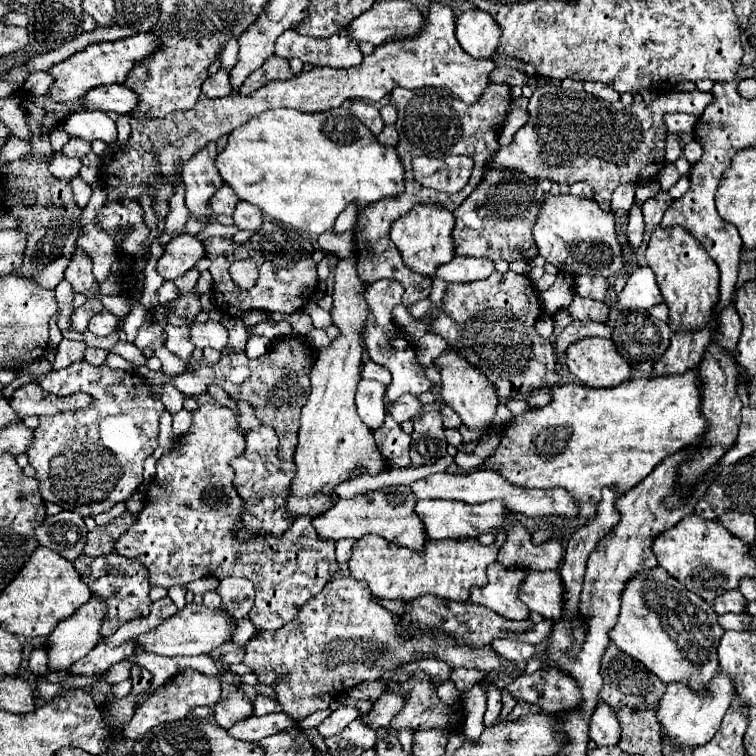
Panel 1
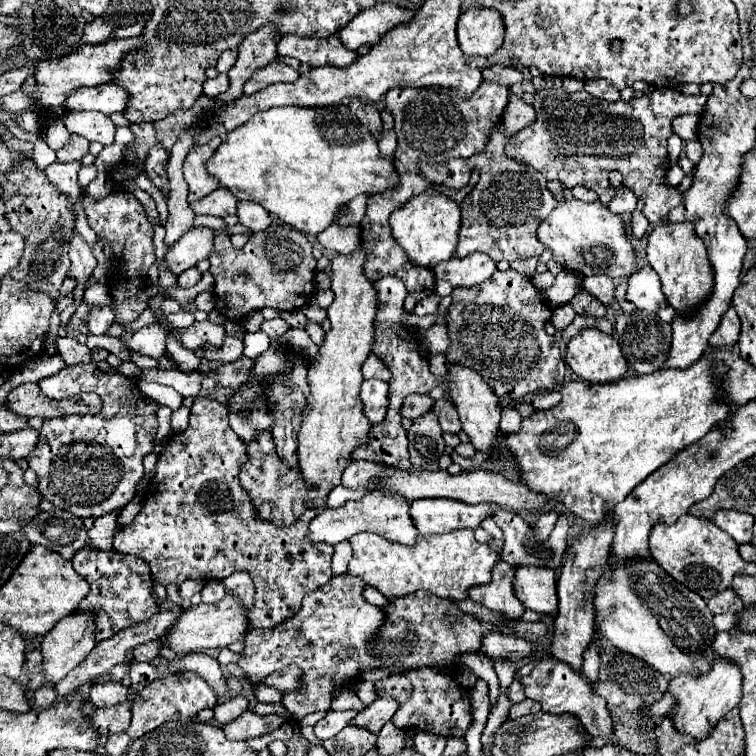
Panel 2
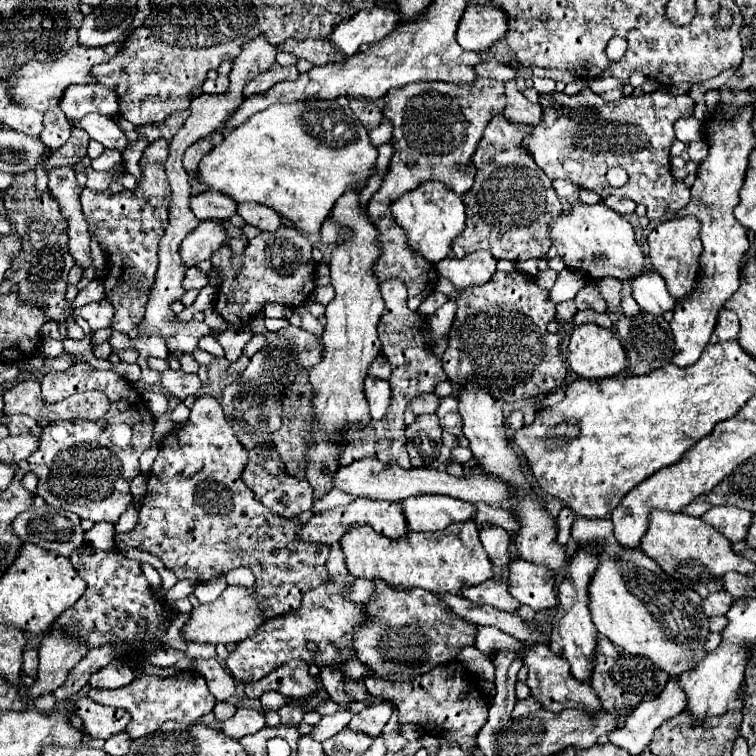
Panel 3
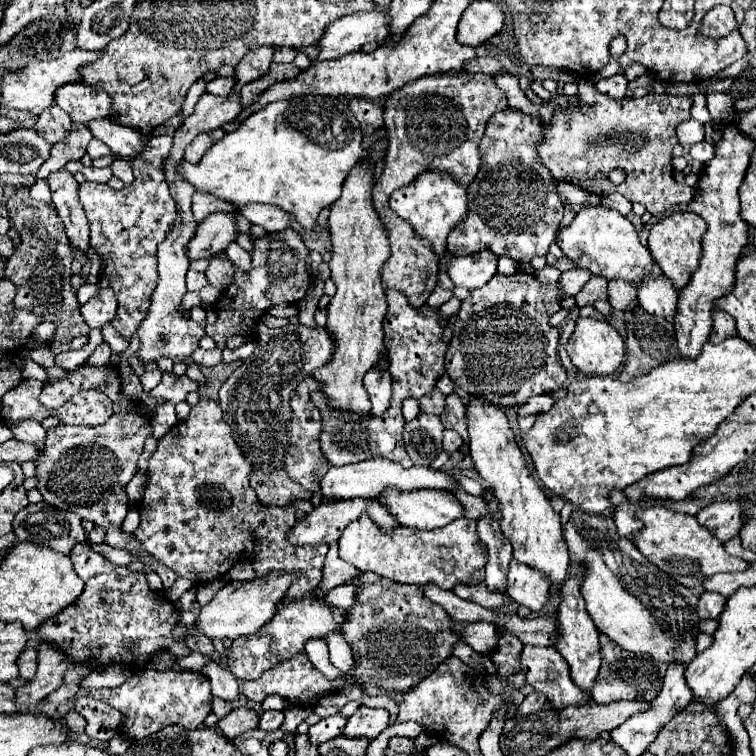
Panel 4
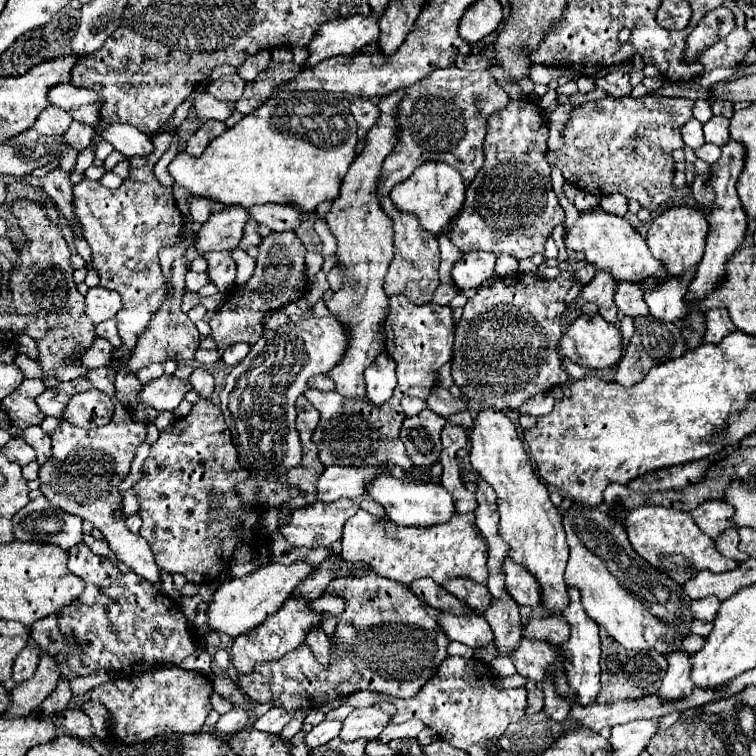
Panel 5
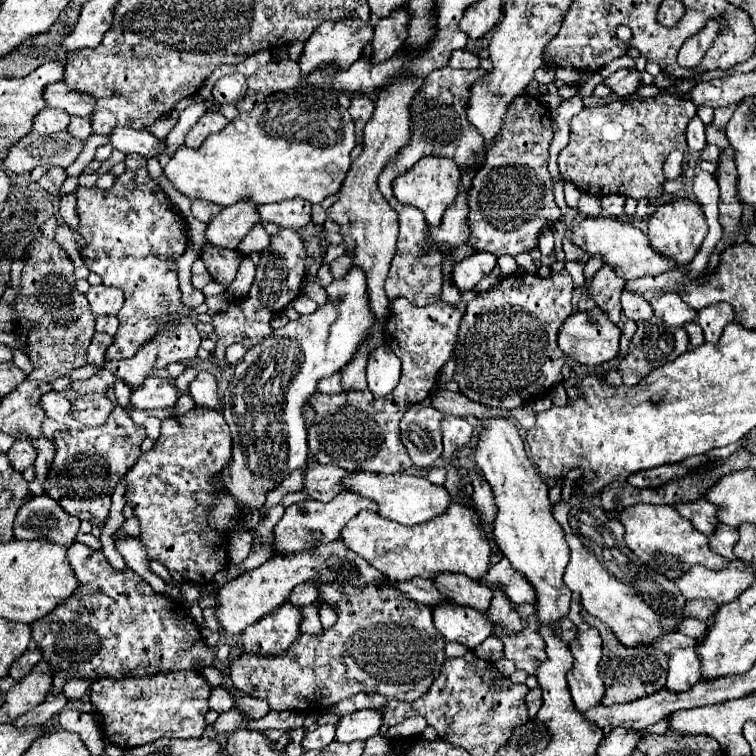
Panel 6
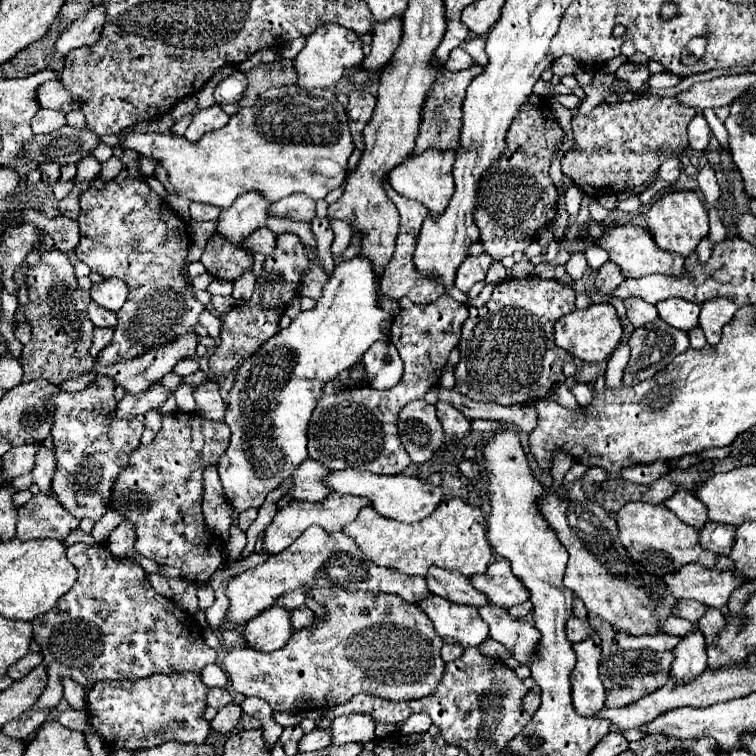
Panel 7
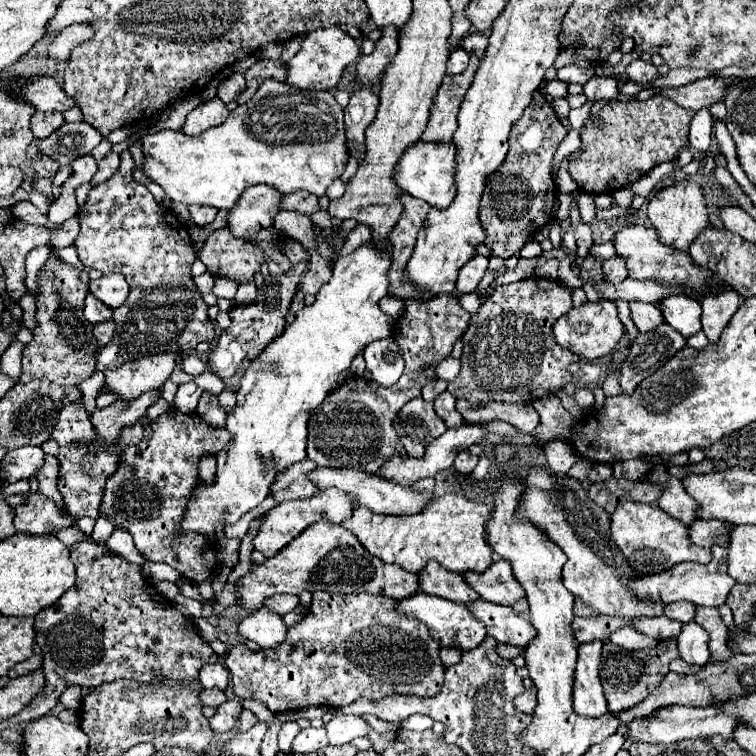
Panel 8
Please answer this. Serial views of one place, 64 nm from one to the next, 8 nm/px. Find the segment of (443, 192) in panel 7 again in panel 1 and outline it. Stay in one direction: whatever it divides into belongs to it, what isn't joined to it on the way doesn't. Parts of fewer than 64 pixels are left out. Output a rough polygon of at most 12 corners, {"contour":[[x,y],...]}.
{"contour":[[416,204],[390,238],[402,262],[434,278],[454,258],[454,214]]}

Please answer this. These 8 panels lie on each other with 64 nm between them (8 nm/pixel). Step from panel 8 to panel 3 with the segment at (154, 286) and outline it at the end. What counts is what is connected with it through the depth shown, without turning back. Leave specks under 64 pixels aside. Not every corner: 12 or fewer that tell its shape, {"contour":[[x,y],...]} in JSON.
{"contour":[[164,138],[136,192],[80,196],[106,252],[112,328],[140,324],[168,224]]}

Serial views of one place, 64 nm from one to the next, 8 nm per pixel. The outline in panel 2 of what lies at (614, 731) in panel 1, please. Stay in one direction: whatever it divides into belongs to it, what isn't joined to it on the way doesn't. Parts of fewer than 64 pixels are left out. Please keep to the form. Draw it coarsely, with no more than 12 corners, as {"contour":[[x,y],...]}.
{"contour":[[534,656],[520,678],[544,712],[577,716],[592,738],[614,734],[606,700],[568,664]]}

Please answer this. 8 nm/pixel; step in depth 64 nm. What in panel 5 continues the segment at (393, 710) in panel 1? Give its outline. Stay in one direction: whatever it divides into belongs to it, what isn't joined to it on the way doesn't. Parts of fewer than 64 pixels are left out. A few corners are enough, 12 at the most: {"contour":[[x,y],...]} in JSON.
{"contour":[[376,706],[354,710],[340,738],[374,740],[390,716]]}

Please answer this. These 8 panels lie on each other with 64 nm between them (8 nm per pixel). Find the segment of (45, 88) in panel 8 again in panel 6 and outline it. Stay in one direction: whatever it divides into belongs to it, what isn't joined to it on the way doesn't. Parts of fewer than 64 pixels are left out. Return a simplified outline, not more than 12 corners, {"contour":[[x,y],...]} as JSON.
{"contour":[[66,82],[46,86],[44,100],[50,108],[70,116],[88,118],[94,100],[86,92],[68,88]]}

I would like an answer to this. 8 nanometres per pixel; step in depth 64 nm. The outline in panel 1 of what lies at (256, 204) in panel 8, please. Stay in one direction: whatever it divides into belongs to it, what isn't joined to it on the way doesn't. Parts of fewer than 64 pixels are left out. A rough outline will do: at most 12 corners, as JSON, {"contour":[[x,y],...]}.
{"contour":[[180,234],[164,246],[156,272],[176,280],[206,256],[204,244]]}

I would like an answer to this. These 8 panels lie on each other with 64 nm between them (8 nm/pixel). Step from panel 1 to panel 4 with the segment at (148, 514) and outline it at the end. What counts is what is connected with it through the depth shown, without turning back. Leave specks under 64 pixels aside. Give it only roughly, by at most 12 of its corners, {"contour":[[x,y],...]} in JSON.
{"contour":[[210,396],[158,440],[134,538],[196,584],[250,560],[320,584]]}

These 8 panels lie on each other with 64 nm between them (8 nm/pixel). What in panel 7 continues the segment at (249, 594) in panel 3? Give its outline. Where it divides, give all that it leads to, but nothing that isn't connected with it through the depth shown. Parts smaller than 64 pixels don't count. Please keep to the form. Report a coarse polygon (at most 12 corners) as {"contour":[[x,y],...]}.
{"contour":[[308,528],[288,550],[232,578],[240,628],[296,588],[432,592],[368,560],[344,532]]}

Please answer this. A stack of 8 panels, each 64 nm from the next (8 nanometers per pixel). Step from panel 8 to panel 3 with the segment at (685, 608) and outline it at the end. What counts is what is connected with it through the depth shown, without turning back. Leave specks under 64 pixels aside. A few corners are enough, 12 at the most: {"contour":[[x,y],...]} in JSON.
{"contour":[[720,590],[704,598],[702,608],[708,616],[722,616],[734,598]]}

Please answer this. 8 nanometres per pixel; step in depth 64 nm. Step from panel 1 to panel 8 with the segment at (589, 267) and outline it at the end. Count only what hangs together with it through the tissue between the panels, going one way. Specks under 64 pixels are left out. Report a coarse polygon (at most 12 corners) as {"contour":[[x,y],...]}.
{"contour":[[654,228],[612,236],[628,276],[682,284],[708,296],[708,276],[690,254],[658,242]]}

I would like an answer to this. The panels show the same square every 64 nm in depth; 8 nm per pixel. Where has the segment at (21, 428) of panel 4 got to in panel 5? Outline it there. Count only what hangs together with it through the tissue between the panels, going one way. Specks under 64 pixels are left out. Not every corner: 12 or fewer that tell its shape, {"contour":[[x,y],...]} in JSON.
{"contour":[[38,424],[20,432],[40,466],[52,454],[50,436]]}

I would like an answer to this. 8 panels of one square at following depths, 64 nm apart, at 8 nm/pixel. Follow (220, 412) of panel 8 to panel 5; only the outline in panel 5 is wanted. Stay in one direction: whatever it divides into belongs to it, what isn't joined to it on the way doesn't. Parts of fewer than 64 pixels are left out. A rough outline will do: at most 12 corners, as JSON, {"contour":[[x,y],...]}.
{"contour":[[194,368],[190,384],[202,398],[214,392],[214,378],[208,370]]}

